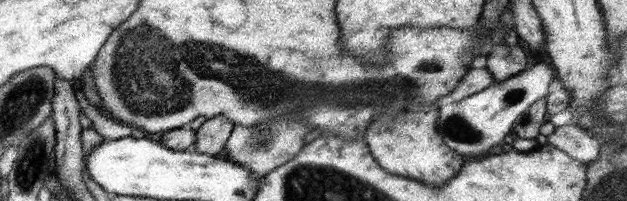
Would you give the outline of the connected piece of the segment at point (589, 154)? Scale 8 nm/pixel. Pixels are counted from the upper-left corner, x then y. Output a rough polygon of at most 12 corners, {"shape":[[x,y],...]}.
{"shape":[[577,124],[556,127],[548,144],[587,165],[604,151]]}

